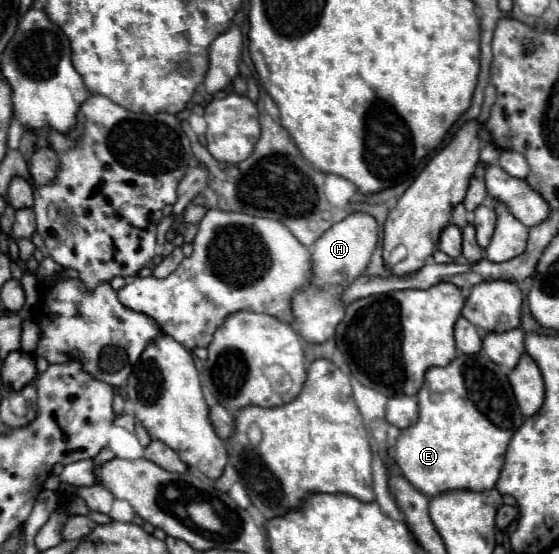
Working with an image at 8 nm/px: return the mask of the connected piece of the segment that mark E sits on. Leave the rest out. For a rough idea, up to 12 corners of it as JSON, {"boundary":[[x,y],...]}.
{"boundary":[[484,353],[430,367],[394,449],[428,497],[494,489],[524,423]]}

